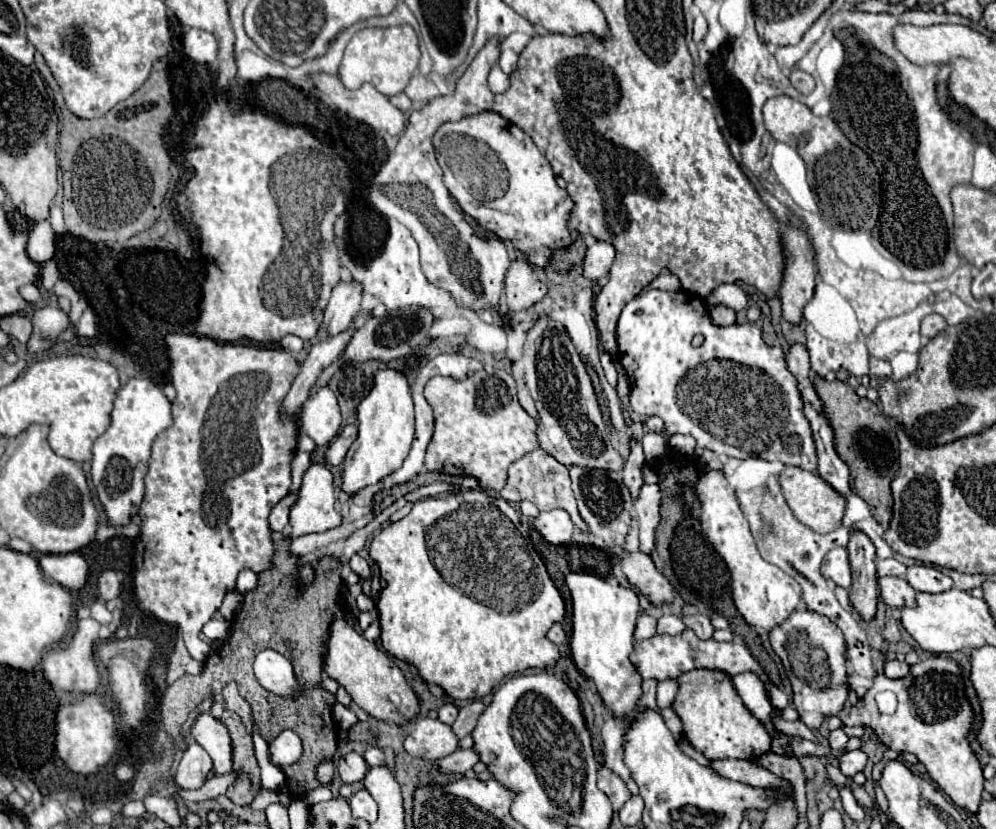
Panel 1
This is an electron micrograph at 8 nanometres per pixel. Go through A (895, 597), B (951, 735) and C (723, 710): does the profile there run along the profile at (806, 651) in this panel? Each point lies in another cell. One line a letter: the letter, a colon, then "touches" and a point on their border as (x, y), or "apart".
A: apart
B: touches (841, 709)
C: apart

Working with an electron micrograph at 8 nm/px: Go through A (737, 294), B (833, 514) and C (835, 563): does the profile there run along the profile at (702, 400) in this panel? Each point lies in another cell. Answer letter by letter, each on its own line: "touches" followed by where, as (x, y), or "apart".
A: touches (705, 304)
B: touches (802, 468)
C: apart

